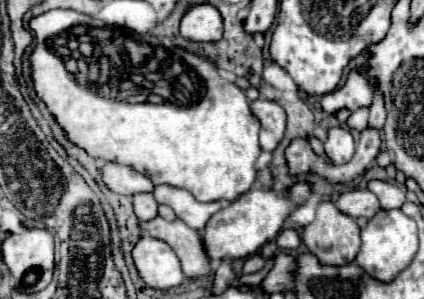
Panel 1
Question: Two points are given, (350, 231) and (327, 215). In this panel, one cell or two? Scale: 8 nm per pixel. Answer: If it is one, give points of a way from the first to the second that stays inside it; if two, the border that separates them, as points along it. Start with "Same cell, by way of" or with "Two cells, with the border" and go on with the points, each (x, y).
Same cell, by way of (338, 226)

